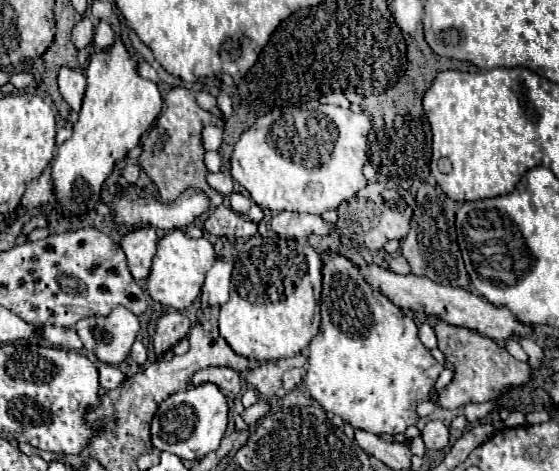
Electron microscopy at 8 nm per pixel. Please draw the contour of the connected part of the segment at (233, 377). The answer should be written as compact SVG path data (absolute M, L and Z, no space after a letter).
M207 367L207 369L197 371L193 375L193 379L191 379L193 385L205 383L205 381L217 383L227 393L235 393L237 395L241 391L241 375L235 369L229 369L229 367Z

